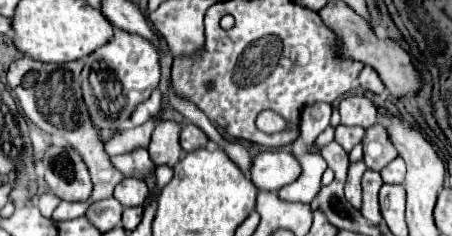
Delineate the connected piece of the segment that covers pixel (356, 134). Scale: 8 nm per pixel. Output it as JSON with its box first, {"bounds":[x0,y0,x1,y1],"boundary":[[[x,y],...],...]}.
{"bounds":[334,125,364,153],"boundary":[[[338,125],[334,141],[338,145],[342,145],[342,149],[346,153],[350,153],[362,141],[362,137],[364,137],[364,129],[362,127],[344,127],[344,125]]]}

